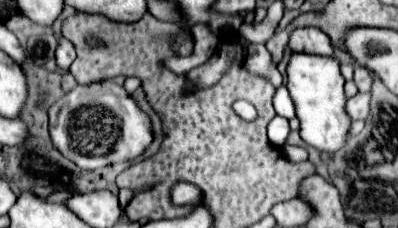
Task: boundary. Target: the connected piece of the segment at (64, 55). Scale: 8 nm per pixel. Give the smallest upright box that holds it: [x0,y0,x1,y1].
[56,37,76,69]

